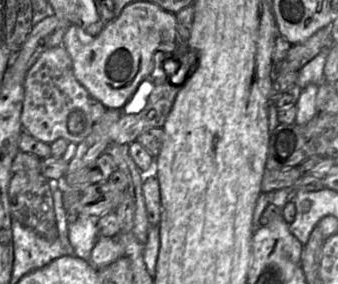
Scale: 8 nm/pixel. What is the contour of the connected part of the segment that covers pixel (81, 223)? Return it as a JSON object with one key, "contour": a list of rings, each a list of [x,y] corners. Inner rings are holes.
{"contour":[[[78,216],[74,223],[67,225],[68,239],[73,249],[73,255],[88,261],[91,251],[99,236],[96,219],[88,216]]]}

